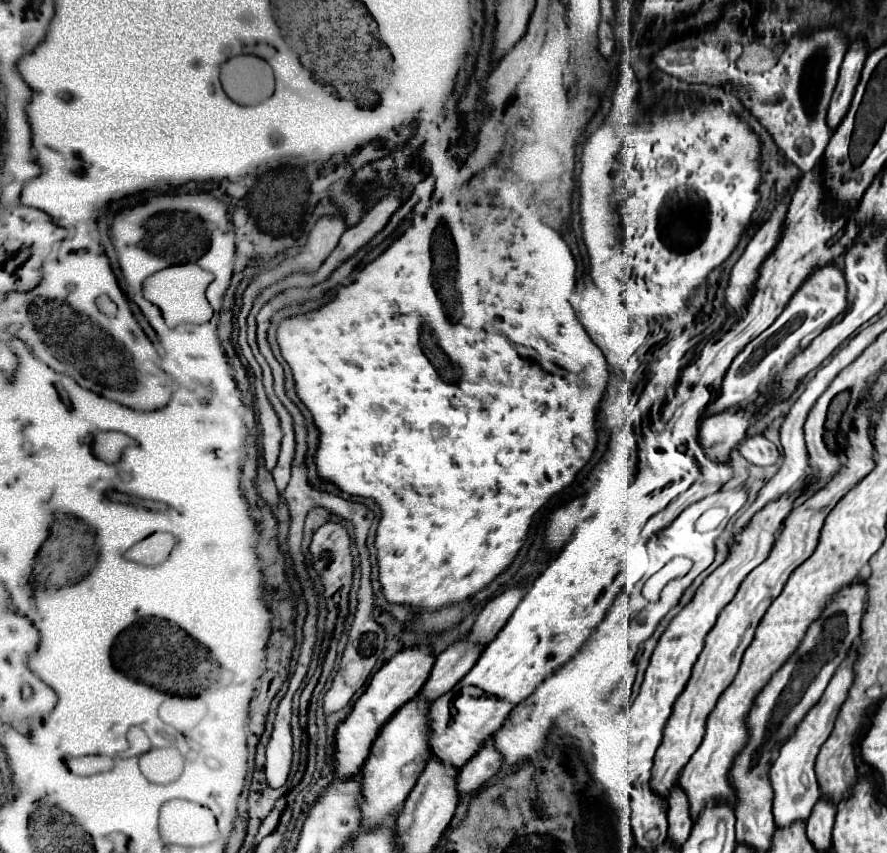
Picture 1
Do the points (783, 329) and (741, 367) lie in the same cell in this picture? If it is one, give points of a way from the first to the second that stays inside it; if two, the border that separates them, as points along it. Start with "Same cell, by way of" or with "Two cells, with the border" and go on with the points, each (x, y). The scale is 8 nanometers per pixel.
Same cell, by way of (744, 368)

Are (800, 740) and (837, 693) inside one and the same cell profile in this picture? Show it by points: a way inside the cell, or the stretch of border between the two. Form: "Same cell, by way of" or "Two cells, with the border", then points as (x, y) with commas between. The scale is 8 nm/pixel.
Same cell, by way of (813, 737)

